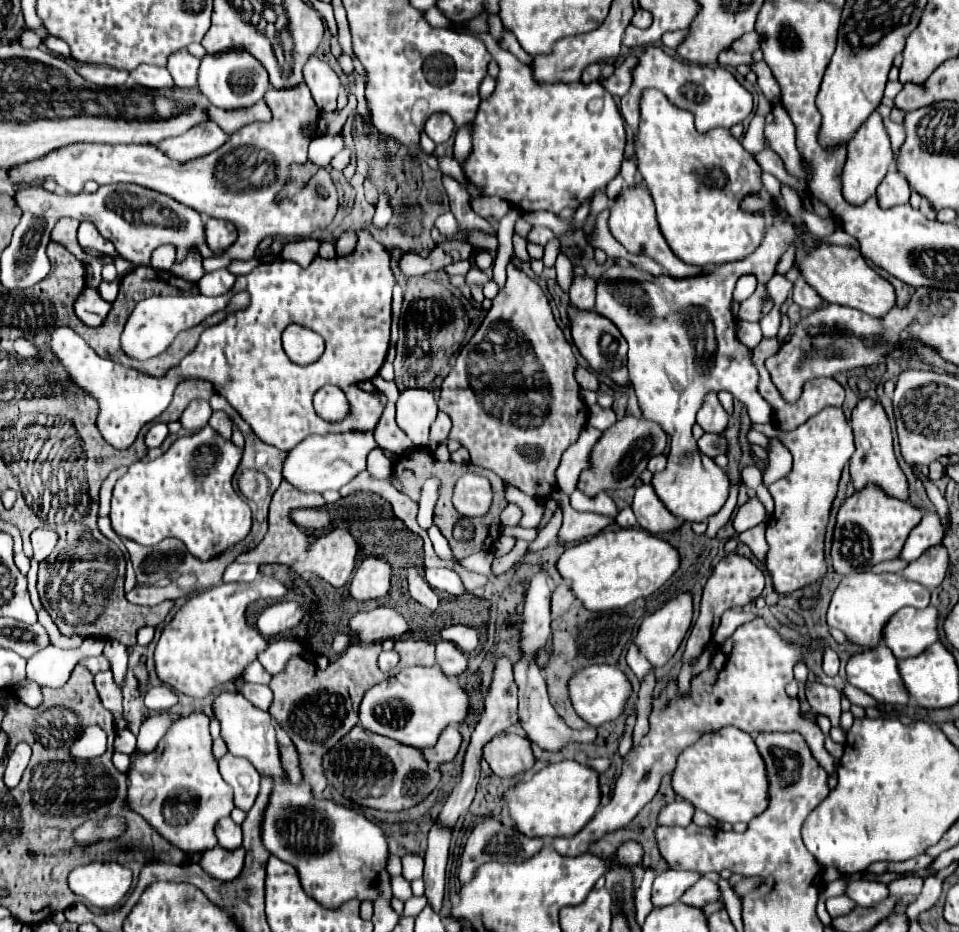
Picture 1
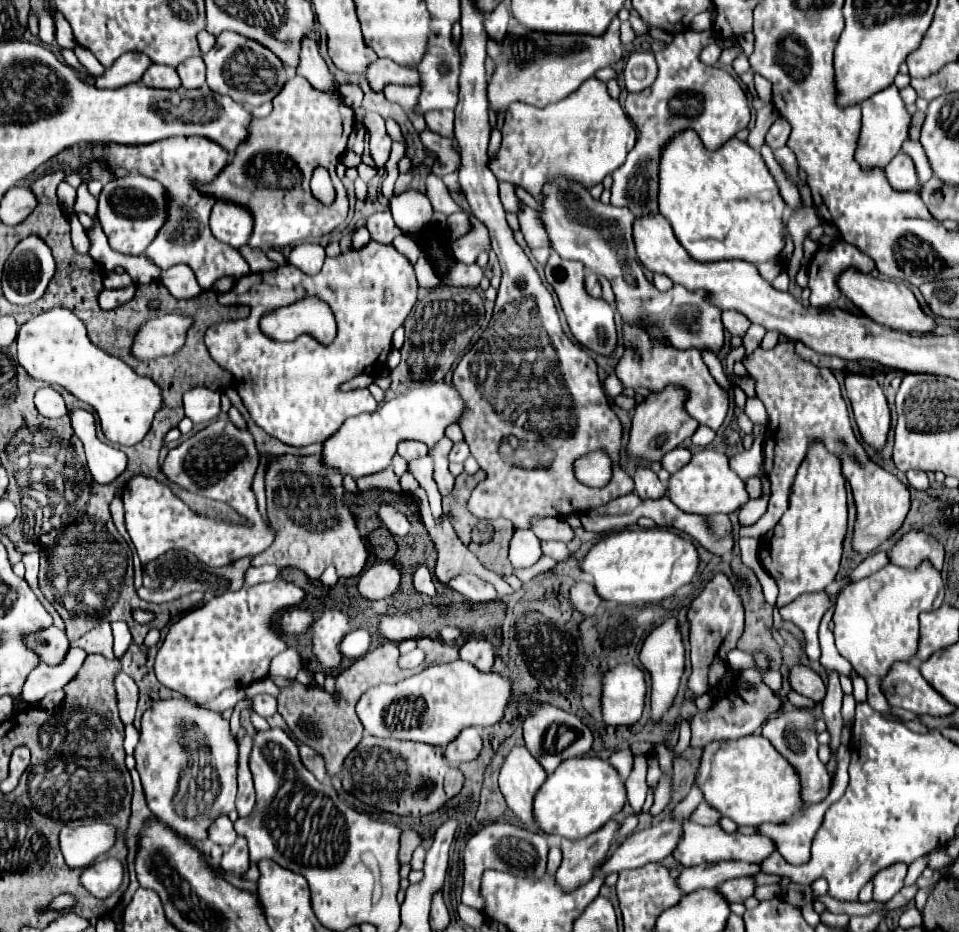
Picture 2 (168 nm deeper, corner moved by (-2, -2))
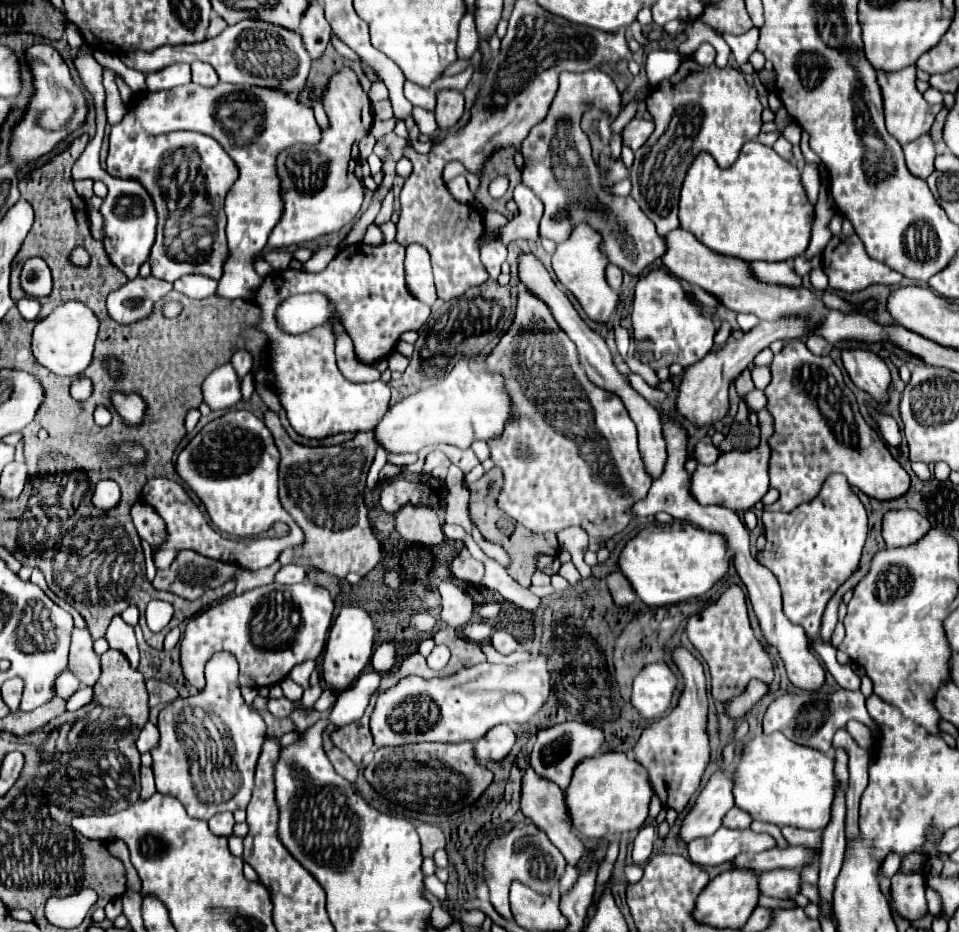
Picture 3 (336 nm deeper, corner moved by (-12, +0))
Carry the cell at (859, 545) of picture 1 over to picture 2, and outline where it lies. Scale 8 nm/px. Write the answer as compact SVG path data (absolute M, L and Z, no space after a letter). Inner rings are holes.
M784 339L772 349L754 349L742 357L750 377L756 379L756 395L768 411L768 431L764 437L764 467L772 483L772 495L768 511L750 527L740 529L740 537L760 539L764 531L770 531L788 509L788 491L796 475L798 465L806 455L806 447L812 441L824 441L828 451L842 457L842 473L848 479L858 509L852 535L852 551L868 557L884 541L888 541L906 521L910 511L910 491L892 473L884 471L868 459L862 445L856 441L850 427L846 403L840 393L840 385L830 369L820 369L804 363L792 351L792 341Z

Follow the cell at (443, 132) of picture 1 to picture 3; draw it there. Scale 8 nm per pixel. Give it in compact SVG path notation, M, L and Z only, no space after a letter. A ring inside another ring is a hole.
M442 89L436 95L436 123L440 129L450 129L464 113L464 95L460 91Z

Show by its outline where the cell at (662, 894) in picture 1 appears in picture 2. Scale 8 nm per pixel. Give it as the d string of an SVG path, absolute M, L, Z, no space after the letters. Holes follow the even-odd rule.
M736 861L702 863L698 867L684 869L678 875L676 885L682 891L682 895L688 895L698 889L714 889L728 879L754 875L754 871L760 871L760 865L748 865L748 863L736 863Z

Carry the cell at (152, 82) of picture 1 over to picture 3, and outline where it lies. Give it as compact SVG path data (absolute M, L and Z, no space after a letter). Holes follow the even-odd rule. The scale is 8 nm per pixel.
M174 63L174 65L168 65L160 71L146 75L148 91L172 89L172 87L186 85L186 83L190 83L190 65L188 63Z

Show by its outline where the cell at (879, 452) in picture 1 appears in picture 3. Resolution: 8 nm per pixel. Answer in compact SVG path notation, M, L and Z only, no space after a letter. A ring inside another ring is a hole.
M842 349L842 363L848 371L852 383L874 397L878 403L888 401L890 371L882 357L866 349Z

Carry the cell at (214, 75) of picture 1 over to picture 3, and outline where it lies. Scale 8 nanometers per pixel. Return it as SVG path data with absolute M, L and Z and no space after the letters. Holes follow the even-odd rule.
M244 19L236 25L228 25L220 35L206 39L202 43L186 43L186 45L166 45L156 49L154 53L122 53L122 63L126 67L138 69L142 73L158 71L172 63L192 63L192 61L206 61L210 63L220 81L224 83L250 83L250 85L266 85L276 89L286 89L288 93L298 93L304 89L310 71L310 55L302 43L298 31L290 31L286 27Z

